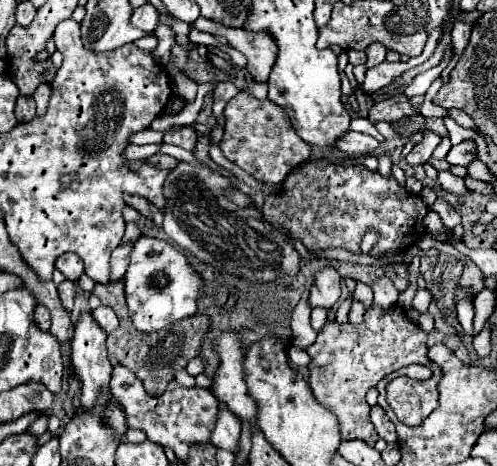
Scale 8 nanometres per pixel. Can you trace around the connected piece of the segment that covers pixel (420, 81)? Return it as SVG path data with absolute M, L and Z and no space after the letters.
M452 48L450 50L446 50L446 54L444 54L444 60L436 66L436 68L430 68L428 72L424 72L424 74L420 74L420 76L416 76L414 78L414 82L404 90L404 96L406 98L412 98L412 96L416 96L416 94L426 94L426 90L428 90L428 86L442 74L442 70L448 66L448 62L452 60Z

